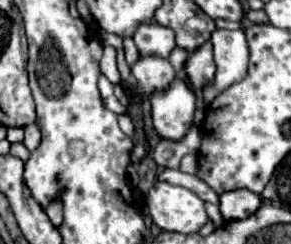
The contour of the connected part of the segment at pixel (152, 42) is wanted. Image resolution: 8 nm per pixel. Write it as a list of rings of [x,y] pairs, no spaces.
[[[149,23],[141,25],[133,37],[141,57],[163,57],[167,59],[169,53],[175,49],[175,33],[169,27]]]

